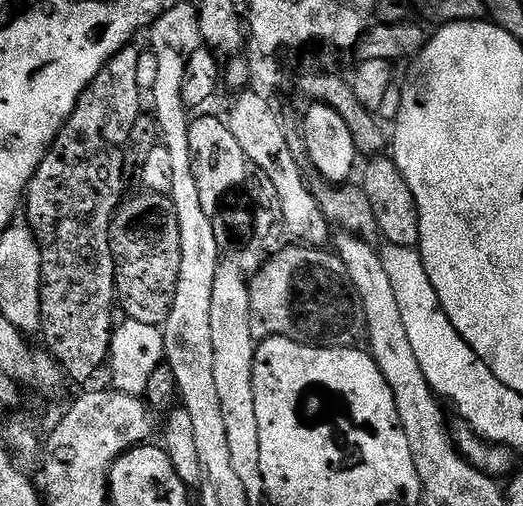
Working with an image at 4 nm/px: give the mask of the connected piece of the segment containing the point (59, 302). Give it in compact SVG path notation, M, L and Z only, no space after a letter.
M131 43L122 49L110 60L108 64L92 79L92 83L82 92L72 115L62 124L62 129L58 132L58 137L50 144L50 149L44 155L40 167L32 175L29 185L24 194L25 220L33 231L34 237L38 240L38 246L42 252L42 286L40 287L40 303L42 304L42 327L40 337L43 337L45 348L51 357L58 362L61 372L66 373L74 381L86 381L89 377L94 377L98 373L98 368L107 364L110 355L110 339L116 328L113 309L116 309L116 290L114 287L114 246L110 243L110 225L114 222L114 213L124 200L124 188L122 186L121 172L124 171L124 155L126 144L132 132L133 124L139 114L143 112L142 98L144 92L140 84L136 81L136 71L139 70L141 52L137 44Z

